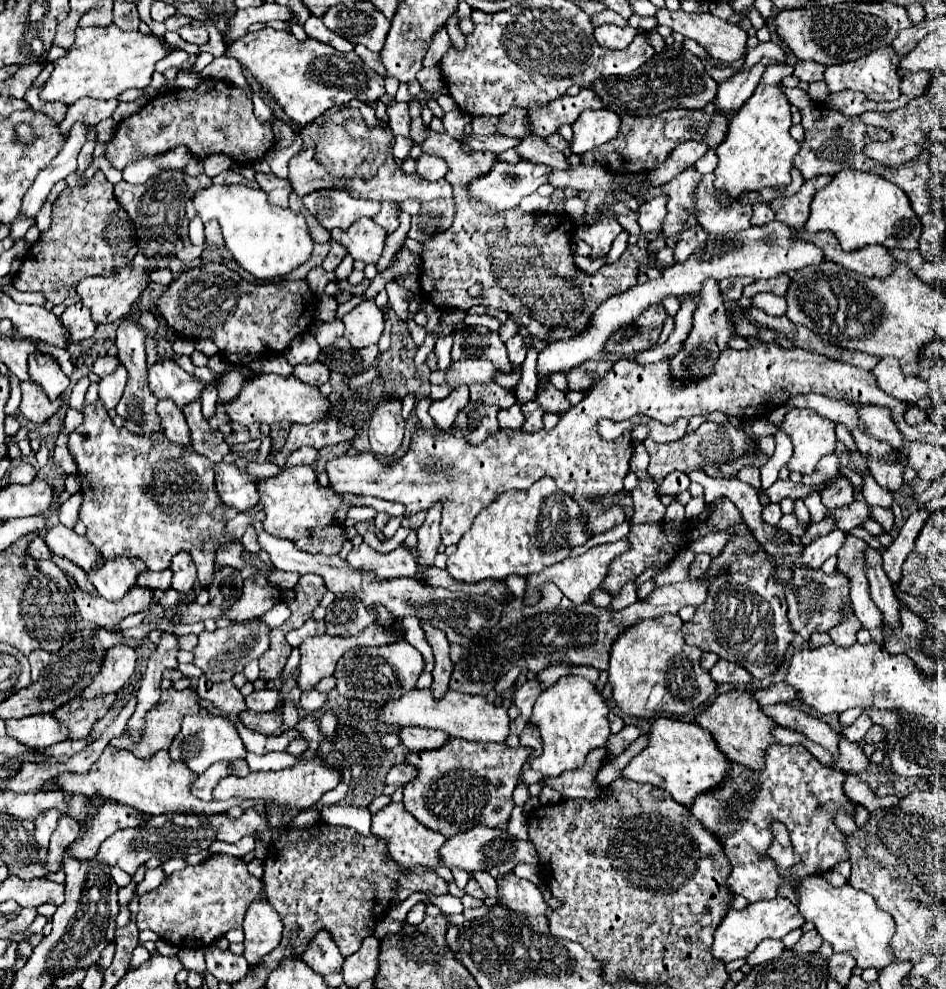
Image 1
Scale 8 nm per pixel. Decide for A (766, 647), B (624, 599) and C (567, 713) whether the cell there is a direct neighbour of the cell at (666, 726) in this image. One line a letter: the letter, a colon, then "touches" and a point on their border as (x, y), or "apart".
A: apart
B: apart
C: apart

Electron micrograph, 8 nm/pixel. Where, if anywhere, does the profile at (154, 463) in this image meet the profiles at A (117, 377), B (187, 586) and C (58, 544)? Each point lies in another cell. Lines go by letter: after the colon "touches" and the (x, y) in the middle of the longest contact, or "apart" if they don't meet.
A: touches (103, 403)
B: touches (191, 560)
C: touches (95, 547)

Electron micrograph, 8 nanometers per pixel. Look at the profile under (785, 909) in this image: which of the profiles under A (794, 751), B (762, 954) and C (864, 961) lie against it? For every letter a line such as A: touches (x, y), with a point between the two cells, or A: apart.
A: touches (764, 900)
B: touches (759, 944)
C: touches (800, 912)

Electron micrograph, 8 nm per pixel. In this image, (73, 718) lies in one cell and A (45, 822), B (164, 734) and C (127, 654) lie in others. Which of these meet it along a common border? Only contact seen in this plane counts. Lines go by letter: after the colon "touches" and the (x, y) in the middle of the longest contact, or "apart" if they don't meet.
A: apart
B: apart
C: touches (97, 695)

